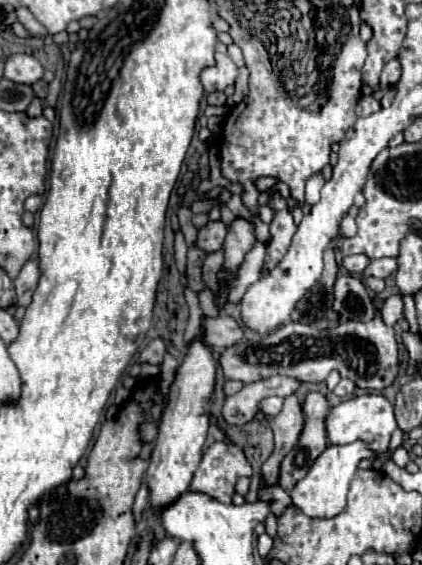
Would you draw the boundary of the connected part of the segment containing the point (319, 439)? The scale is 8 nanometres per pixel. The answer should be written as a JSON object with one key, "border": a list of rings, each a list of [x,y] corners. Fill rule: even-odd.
{"border":[[[309,391],[303,399],[305,425],[301,437],[297,441],[297,447],[289,451],[281,463],[279,485],[285,491],[291,491],[295,483],[307,475],[309,467],[319,457],[319,453],[327,449],[327,431],[325,431],[327,413],[329,413],[327,397],[323,393]]]}

